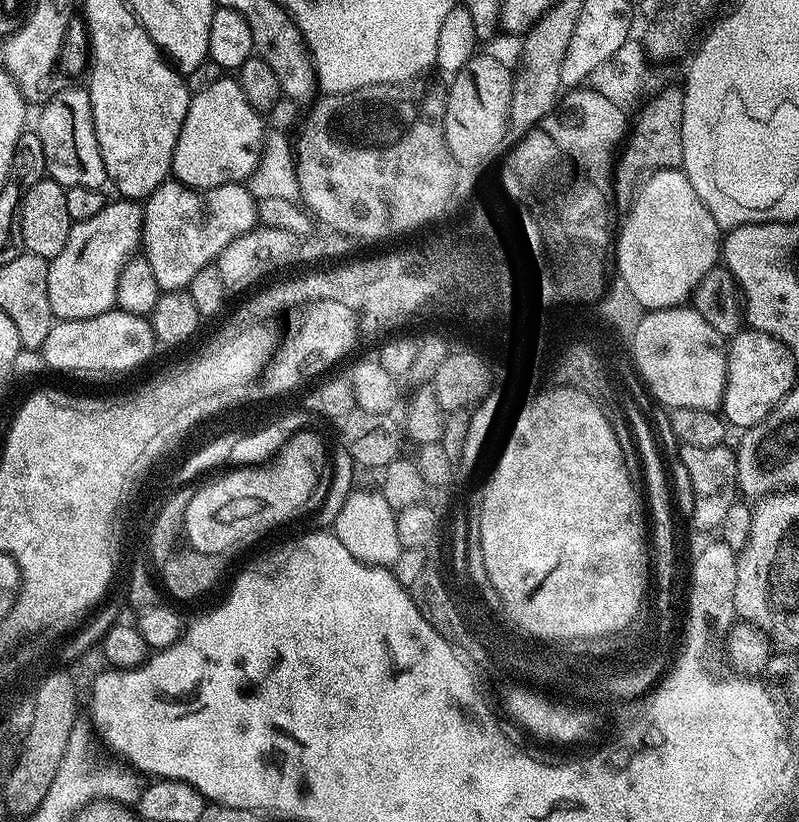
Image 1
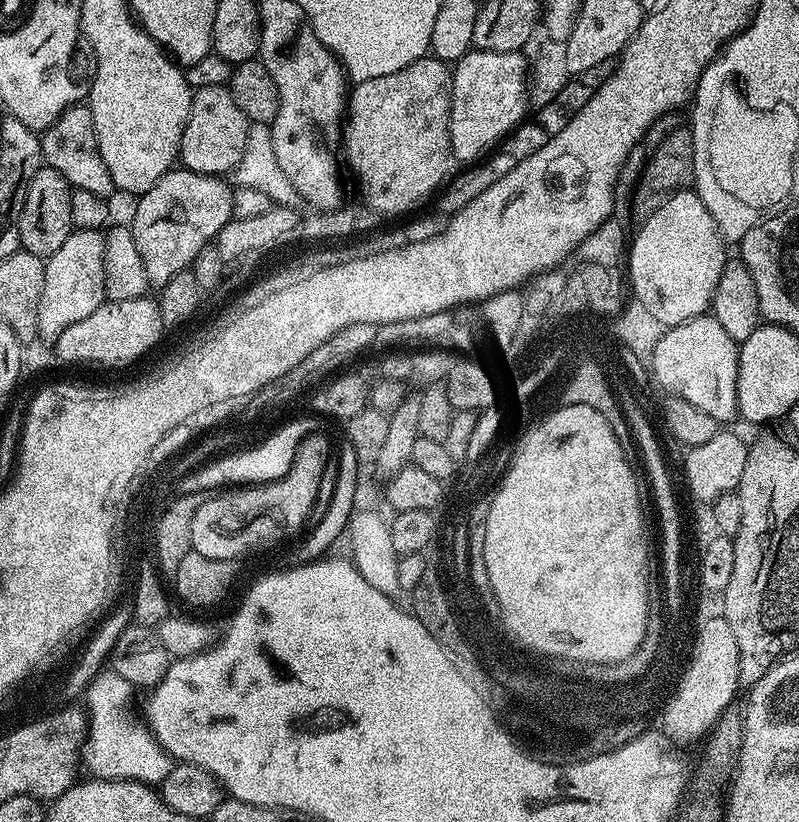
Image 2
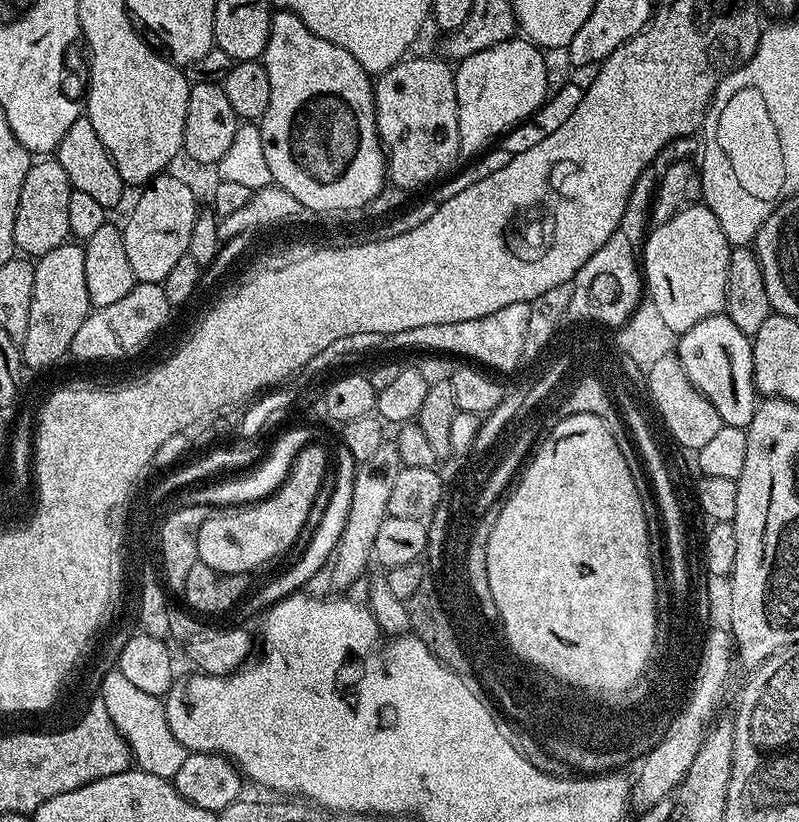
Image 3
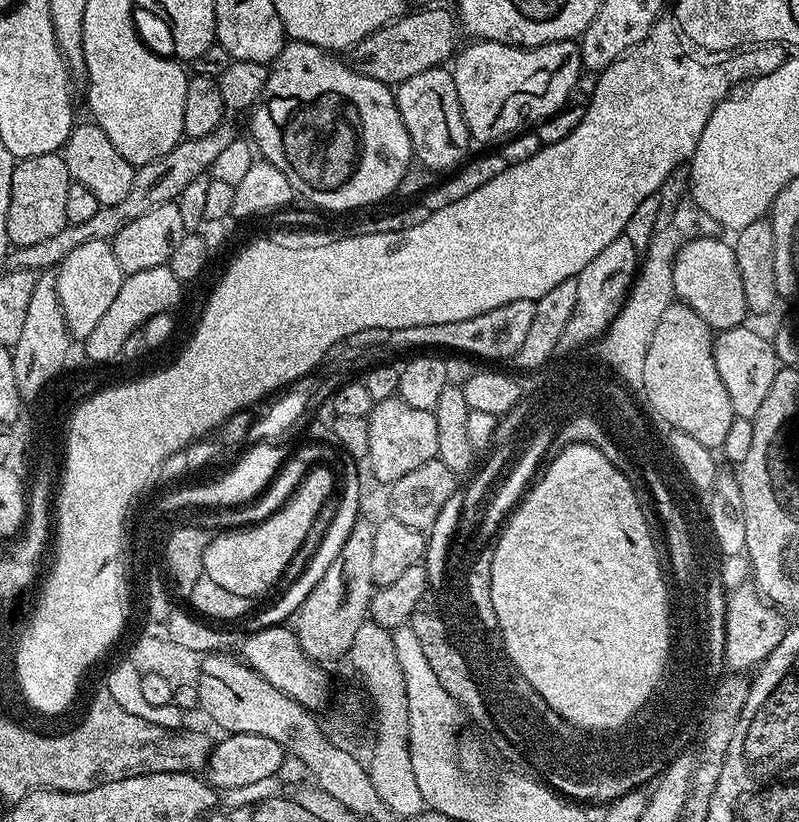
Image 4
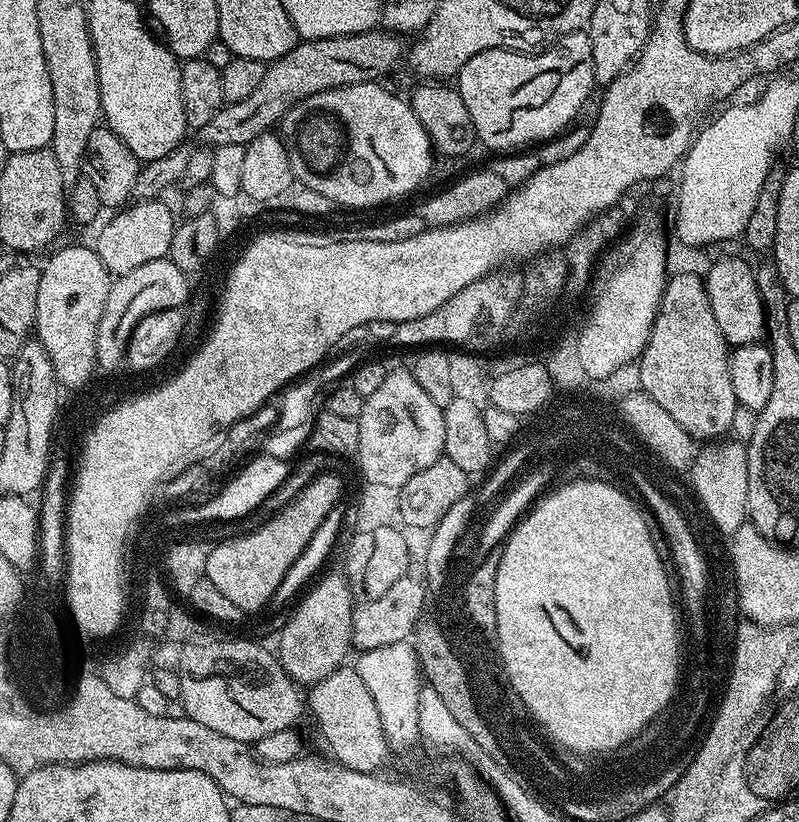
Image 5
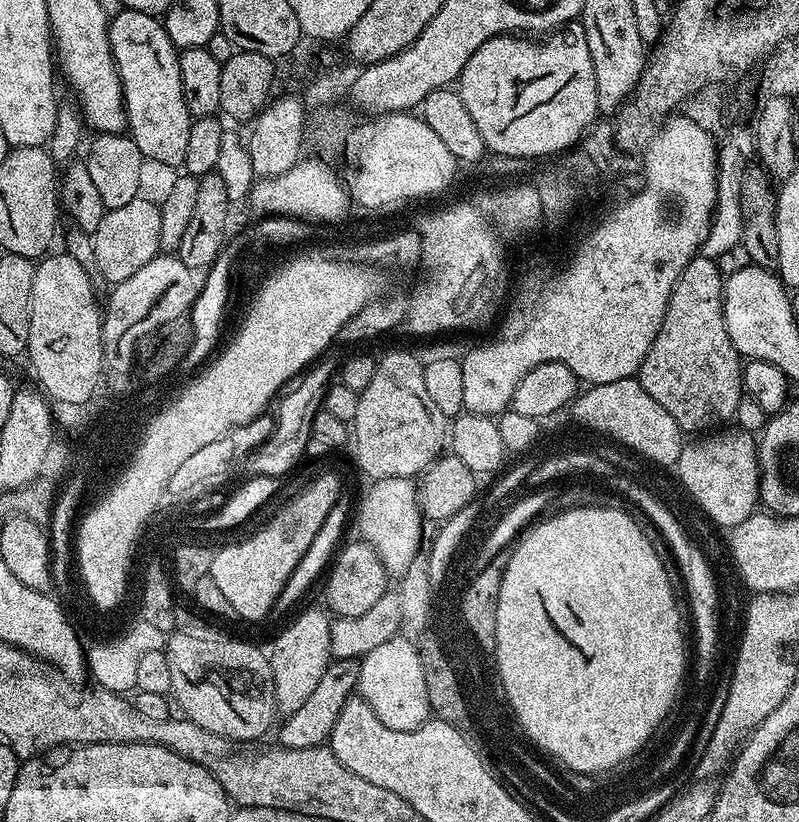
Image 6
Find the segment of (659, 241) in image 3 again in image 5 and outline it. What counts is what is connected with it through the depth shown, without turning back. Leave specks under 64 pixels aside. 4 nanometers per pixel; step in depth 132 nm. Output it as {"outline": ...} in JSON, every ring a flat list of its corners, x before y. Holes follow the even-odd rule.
{"outline":[[744,258,722,260,713,263,704,280,708,291,710,310,714,312,714,322,722,330,729,345,755,344,766,336,764,319,764,300,756,285,753,265,748,265]]}

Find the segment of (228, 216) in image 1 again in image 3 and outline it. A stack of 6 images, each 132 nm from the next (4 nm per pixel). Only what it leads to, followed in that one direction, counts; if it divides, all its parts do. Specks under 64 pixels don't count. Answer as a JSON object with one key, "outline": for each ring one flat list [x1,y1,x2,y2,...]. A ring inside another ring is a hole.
{"outline":[[161,174,143,189,136,200,128,221,122,224,126,242,126,258,130,258,130,270,142,284,163,284,166,274,174,270,178,258,188,255,190,234,194,234,194,222,198,211,196,192,184,180]]}

